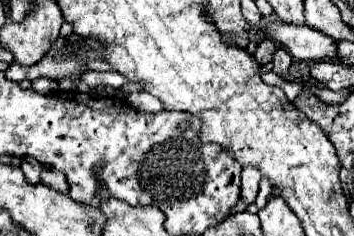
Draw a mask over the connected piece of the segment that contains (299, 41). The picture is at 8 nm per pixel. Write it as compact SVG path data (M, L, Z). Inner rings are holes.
M270 21L264 31L260 31L260 37L270 37L278 43L282 43L294 59L310 61L310 59L336 59L334 55L334 39L328 35L310 29L308 25L290 25L290 23L278 23Z

